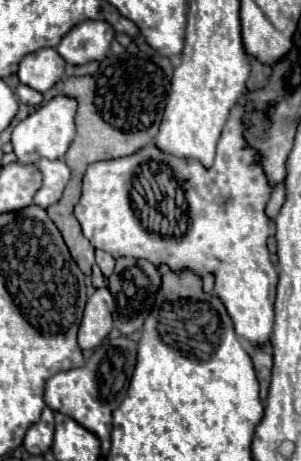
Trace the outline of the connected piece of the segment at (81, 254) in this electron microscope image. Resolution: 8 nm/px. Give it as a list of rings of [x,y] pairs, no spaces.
[[[111,54],[105,62],[101,62],[99,70],[93,76],[77,76],[67,78],[63,84],[63,92],[67,96],[77,98],[79,108],[75,116],[77,134],[71,142],[65,162],[71,168],[71,180],[63,192],[63,198],[47,208],[47,214],[57,224],[63,234],[63,240],[79,264],[85,276],[91,276],[91,266],[95,262],[95,248],[91,248],[89,240],[83,236],[79,222],[73,216],[73,206],[79,202],[81,178],[89,164],[97,160],[111,160],[119,156],[135,154],[139,148],[147,146],[155,134],[159,132],[159,124],[163,118],[163,108],[169,92],[169,82],[173,76],[173,66],[165,56],[147,56],[147,54]]]

